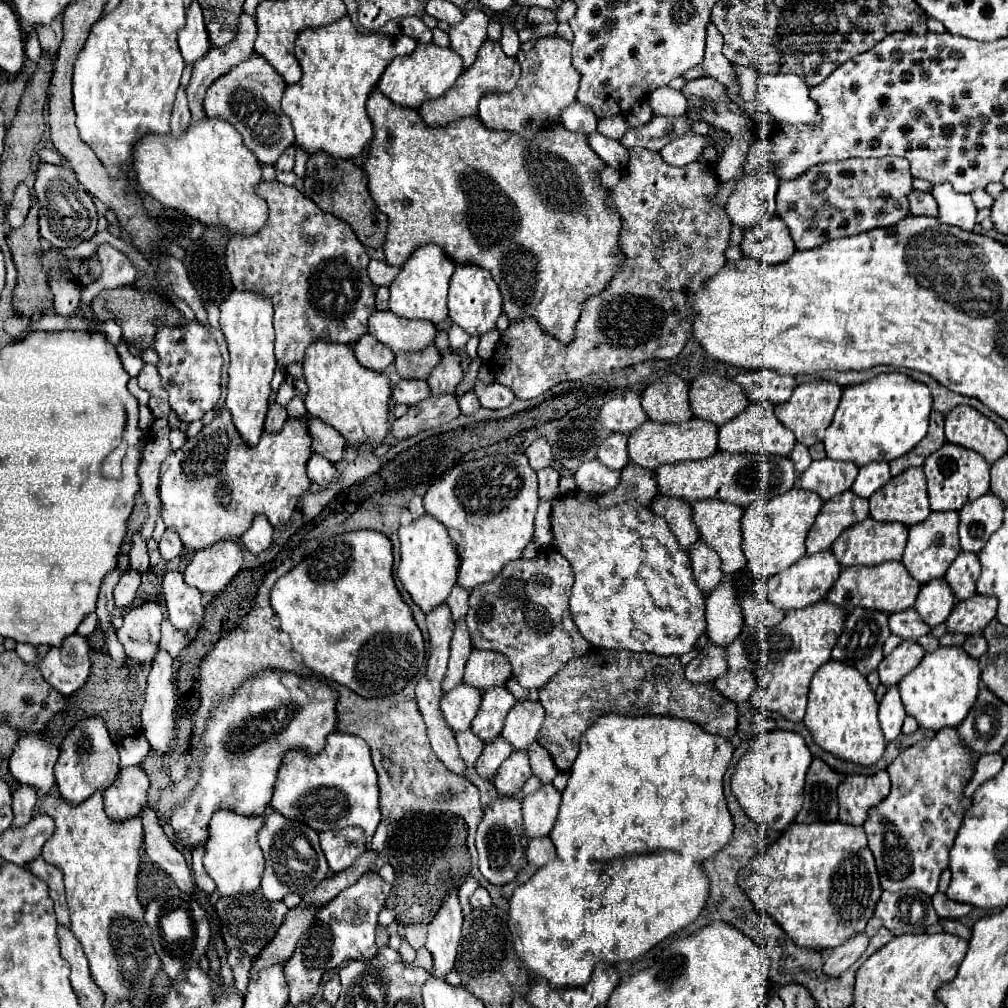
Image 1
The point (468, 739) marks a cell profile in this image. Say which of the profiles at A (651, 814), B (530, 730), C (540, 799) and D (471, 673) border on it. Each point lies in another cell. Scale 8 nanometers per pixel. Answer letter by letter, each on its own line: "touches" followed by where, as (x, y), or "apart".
A: apart
B: apart
C: apart
D: apart

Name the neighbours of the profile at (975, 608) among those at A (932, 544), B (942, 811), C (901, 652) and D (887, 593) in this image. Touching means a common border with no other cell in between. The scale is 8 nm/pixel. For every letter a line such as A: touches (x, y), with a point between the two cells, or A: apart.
A: apart
B: apart
C: apart
D: apart

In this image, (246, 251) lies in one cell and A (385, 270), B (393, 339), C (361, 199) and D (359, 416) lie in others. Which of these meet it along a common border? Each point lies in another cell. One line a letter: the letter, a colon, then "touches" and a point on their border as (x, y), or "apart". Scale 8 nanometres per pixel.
A: touches (368, 275)
B: touches (368, 321)
C: touches (338, 218)
D: touches (321, 340)

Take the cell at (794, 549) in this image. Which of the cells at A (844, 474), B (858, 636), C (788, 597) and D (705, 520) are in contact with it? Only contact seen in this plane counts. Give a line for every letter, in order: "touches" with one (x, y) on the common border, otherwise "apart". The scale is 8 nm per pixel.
A: touches (810, 491)
B: apart
C: touches (780, 571)
D: touches (741, 539)

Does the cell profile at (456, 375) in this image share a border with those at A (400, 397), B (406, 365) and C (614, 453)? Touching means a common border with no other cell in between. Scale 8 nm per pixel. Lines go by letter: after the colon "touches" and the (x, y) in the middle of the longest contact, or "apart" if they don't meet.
A: touches (429, 387)
B: touches (434, 367)
C: apart

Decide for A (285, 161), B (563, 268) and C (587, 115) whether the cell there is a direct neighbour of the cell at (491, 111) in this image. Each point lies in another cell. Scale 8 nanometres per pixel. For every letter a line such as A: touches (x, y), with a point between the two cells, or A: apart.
A: apart
B: touches (513, 132)
C: touches (564, 109)

